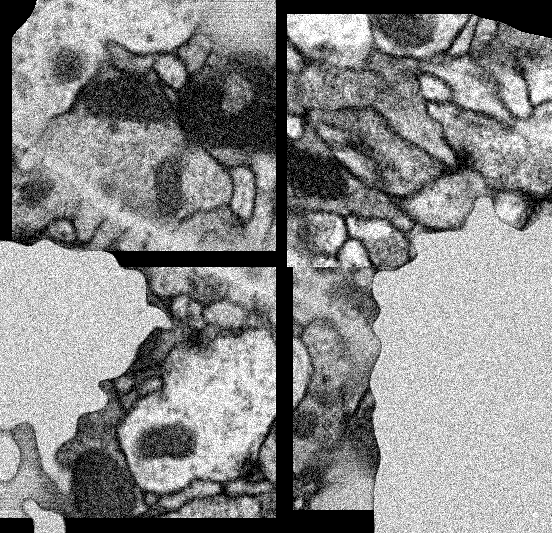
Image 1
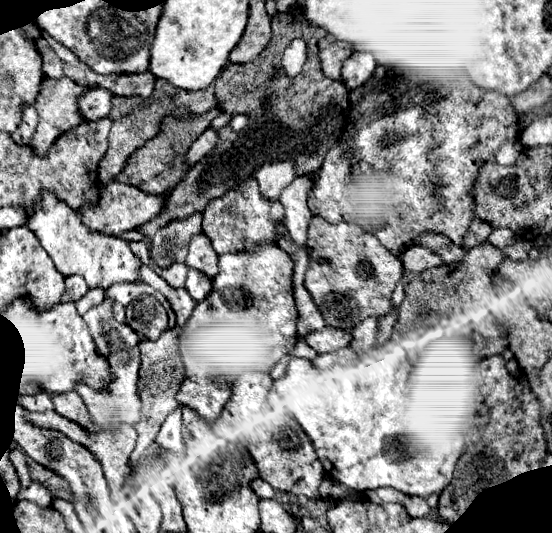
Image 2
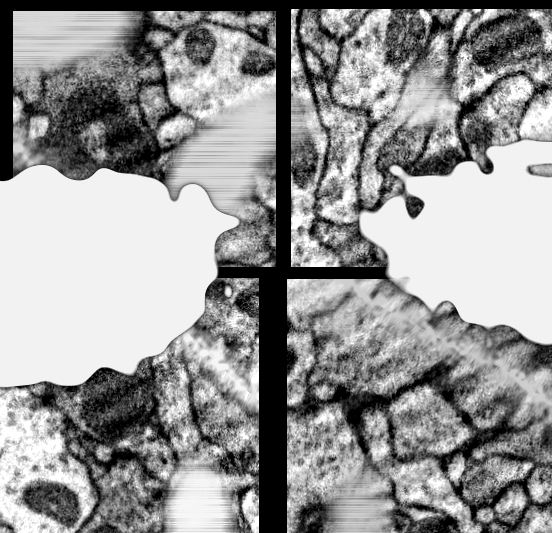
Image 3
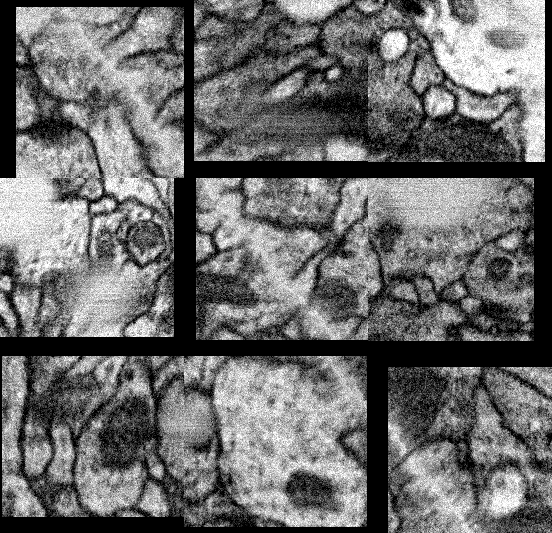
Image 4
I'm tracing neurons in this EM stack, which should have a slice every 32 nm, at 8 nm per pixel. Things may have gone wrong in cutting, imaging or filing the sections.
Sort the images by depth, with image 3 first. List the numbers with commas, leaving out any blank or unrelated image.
3, 1, 2, 4

